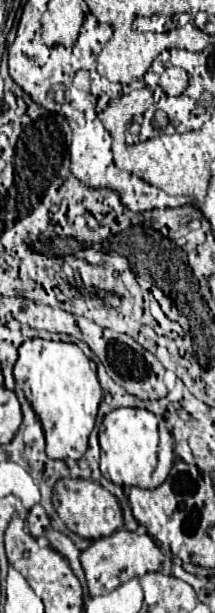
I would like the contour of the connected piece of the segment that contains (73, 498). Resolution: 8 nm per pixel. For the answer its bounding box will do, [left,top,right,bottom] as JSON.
[52,479,124,539]

